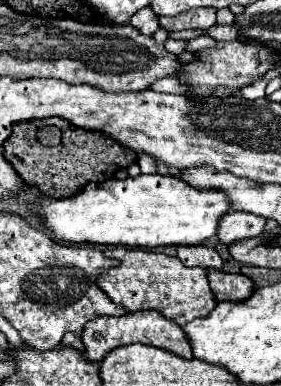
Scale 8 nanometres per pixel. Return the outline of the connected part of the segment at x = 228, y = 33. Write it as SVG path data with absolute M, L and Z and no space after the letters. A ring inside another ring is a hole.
M214 24L210 30L206 30L206 36L214 38L214 40L236 40L238 38L238 26L222 26L222 24Z

